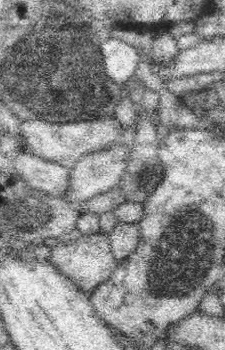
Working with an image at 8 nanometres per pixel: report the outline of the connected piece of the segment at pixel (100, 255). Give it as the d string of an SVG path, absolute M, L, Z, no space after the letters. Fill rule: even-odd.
M104 233L83 234L78 240L61 242L52 247L48 263L58 269L62 277L70 279L82 292L91 293L114 272L118 263L113 257L109 238Z

